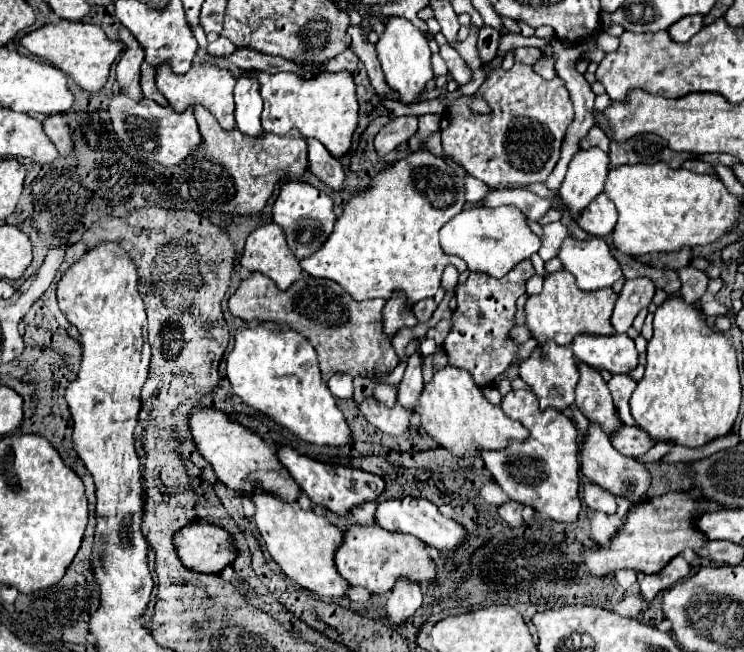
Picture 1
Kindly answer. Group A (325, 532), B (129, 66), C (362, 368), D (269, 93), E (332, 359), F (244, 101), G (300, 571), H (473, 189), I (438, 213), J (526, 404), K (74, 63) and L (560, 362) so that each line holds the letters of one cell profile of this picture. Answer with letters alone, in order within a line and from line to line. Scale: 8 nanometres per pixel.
A G
B
C E
D
F
H
I
J
K
L

